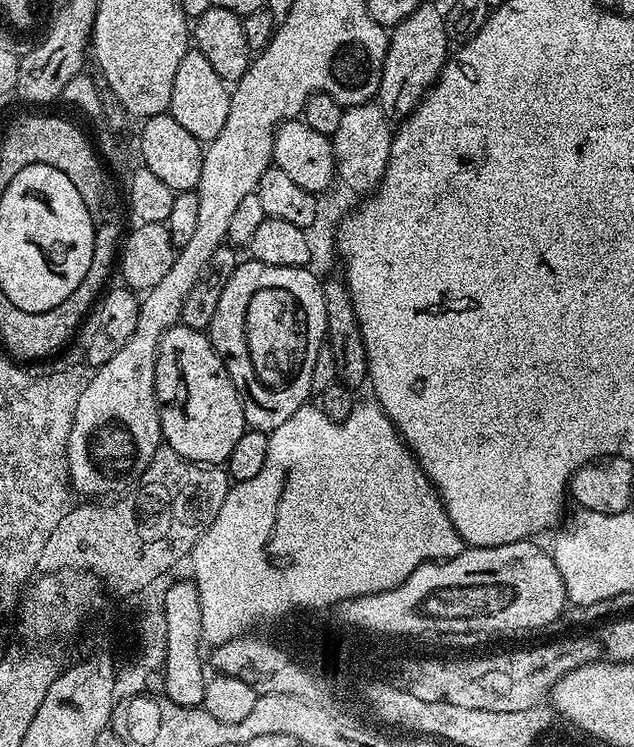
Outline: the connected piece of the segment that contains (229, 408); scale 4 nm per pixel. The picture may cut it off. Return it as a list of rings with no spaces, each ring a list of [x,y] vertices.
[[[182,323],[162,336],[158,348],[156,401],[160,404],[163,443],[187,460],[223,465],[246,431],[244,403],[211,339]]]

